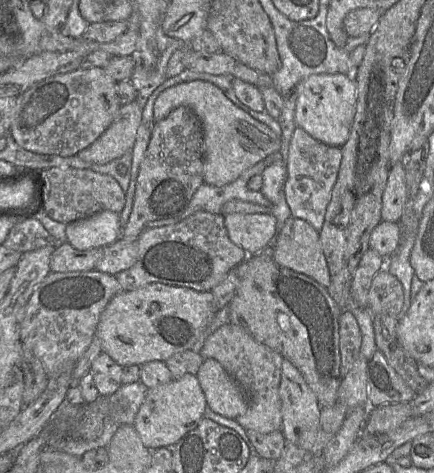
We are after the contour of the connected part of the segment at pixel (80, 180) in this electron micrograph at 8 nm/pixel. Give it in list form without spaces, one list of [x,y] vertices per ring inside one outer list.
[[[51,167],[43,169],[44,213],[51,219],[69,223],[103,210],[120,213],[125,205],[125,192],[110,175],[90,169]]]

